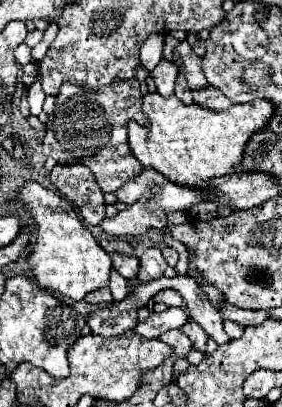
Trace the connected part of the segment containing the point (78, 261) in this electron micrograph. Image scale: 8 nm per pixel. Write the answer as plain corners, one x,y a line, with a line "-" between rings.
28,183
22,187
20,199
26,209
36,219
38,227
38,241
30,255
30,265
34,265
32,273
42,289
58,291
74,301
84,299
90,291
108,287
110,283
110,269
112,261
110,255
100,247
88,227
80,221
76,209
70,201
62,199
50,189
44,189
38,183

